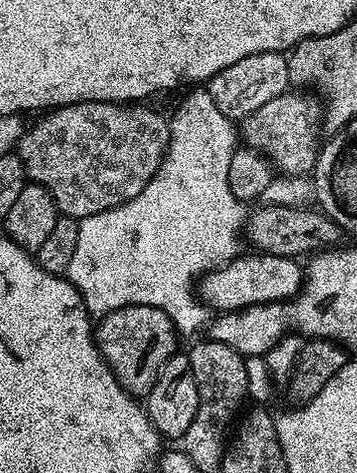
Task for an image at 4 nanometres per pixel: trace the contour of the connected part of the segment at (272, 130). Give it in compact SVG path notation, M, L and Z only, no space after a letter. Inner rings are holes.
M296 90L278 94L278 98L270 98L266 106L258 106L254 114L245 116L238 128L243 143L267 156L286 176L308 176L316 167L316 158L322 147L321 105L311 104L304 96L307 95Z

